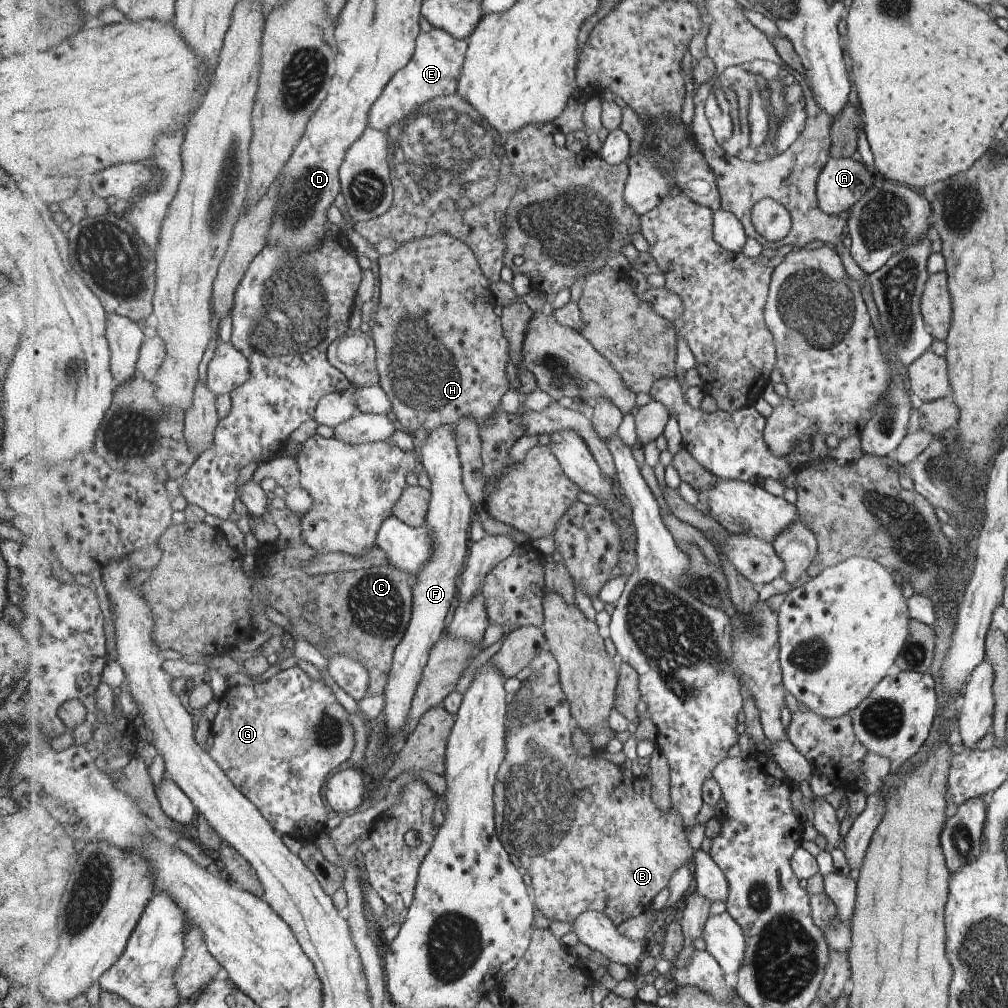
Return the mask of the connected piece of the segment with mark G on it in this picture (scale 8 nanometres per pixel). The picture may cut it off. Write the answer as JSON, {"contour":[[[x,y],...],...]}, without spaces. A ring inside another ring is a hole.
{"contour":[[[298,666],[279,672],[270,680],[254,686],[236,686],[227,689],[223,696],[219,699],[219,709],[215,719],[211,722],[210,734],[213,738],[213,744],[210,749],[210,755],[220,764],[225,774],[241,789],[241,792],[248,796],[257,808],[272,822],[272,825],[281,832],[282,835],[289,835],[297,839],[302,844],[310,844],[318,832],[323,832],[325,822],[329,818],[330,808],[327,802],[323,800],[323,784],[327,774],[333,768],[339,768],[343,762],[347,762],[353,754],[356,747],[355,727],[351,724],[347,710],[337,702],[335,694],[331,692],[331,688],[325,684],[325,681],[311,680],[309,674],[305,670],[301,670]]]}

